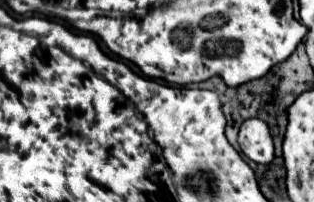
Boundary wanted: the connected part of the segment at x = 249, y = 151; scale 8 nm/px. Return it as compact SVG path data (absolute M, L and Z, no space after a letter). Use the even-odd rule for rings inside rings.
M248 119L242 123L238 143L244 155L256 163L266 165L274 159L274 145L272 145L268 125L260 119Z

